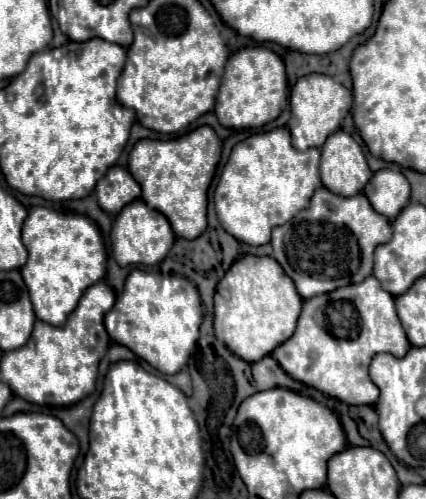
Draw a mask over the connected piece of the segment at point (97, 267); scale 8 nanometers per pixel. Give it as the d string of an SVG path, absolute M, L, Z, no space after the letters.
M36 206L29 209L22 226L22 242L28 250L22 278L28 286L36 318L52 322L52 326L64 326L84 290L106 274L106 252L100 230L88 216Z

